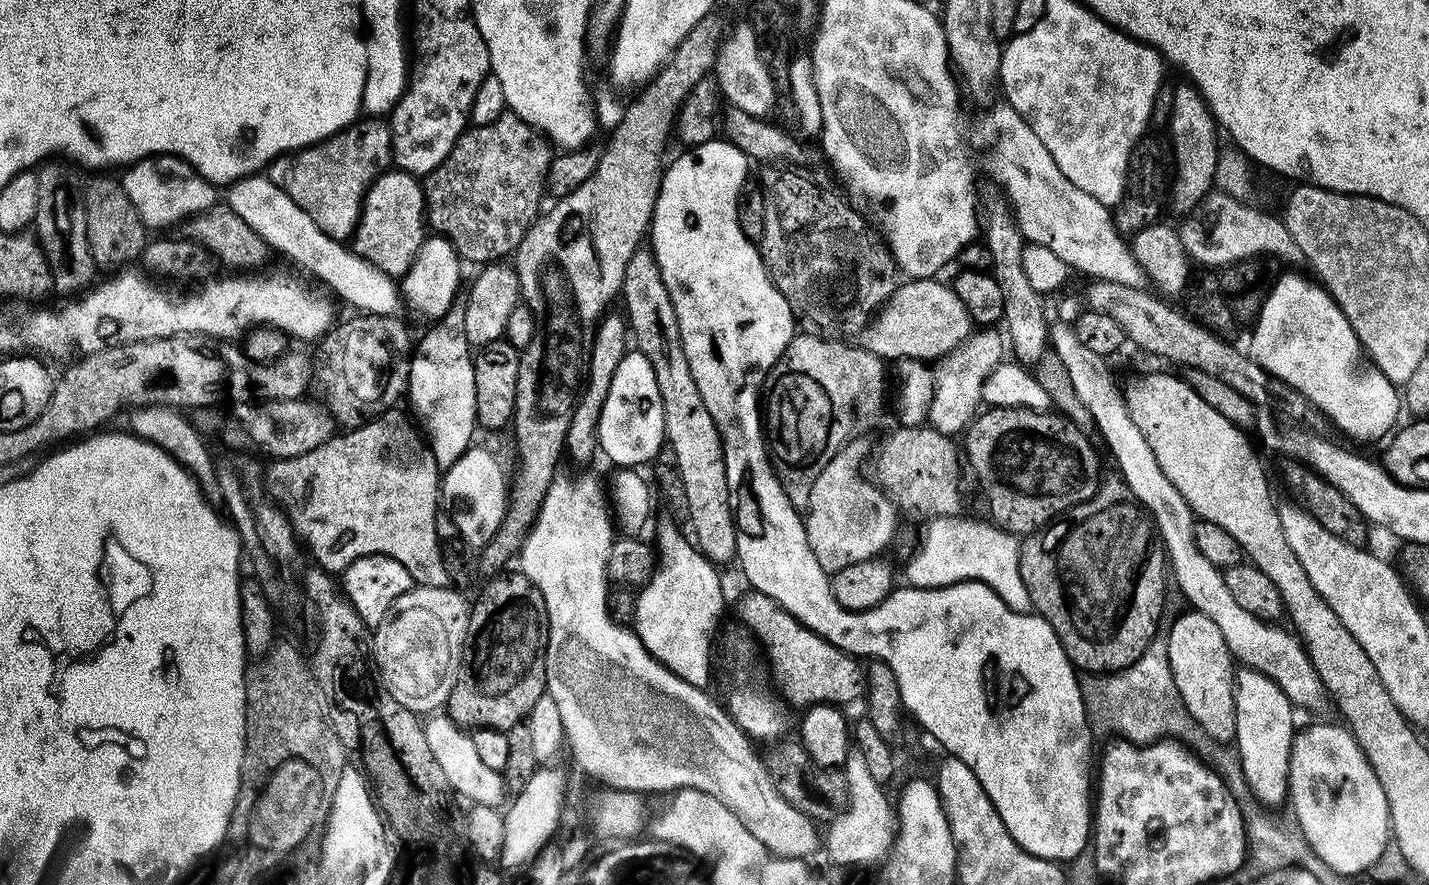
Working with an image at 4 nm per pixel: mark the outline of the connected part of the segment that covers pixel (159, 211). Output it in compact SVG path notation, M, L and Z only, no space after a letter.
M149 158L140 160L137 164L127 165L119 177L119 182L126 198L134 202L134 210L138 210L140 221L148 230L168 228L171 224L179 226L191 216L202 214L218 203L217 185L193 172L179 158L168 158L163 162Z

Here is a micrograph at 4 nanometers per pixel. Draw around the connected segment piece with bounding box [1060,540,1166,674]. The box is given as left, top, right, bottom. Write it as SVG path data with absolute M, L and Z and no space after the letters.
M1159 540L1152 548L1148 568L1144 570L1144 574L1140 578L1132 610L1130 610L1126 622L1122 624L1122 636L1118 640L1106 642L1104 646L1102 644L1088 644L1088 642L1084 642L1076 636L1063 636L1060 639L1062 650L1073 668L1081 672L1109 674L1130 666L1142 657L1146 648L1155 639L1156 633L1162 624L1160 623L1160 615L1164 612L1164 572L1166 576L1166 553L1163 540Z

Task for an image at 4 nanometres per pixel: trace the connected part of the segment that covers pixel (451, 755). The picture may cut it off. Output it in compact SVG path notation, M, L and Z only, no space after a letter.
M446 714L431 715L424 725L424 733L429 743L430 752L434 754L438 766L446 775L449 787L459 797L462 795L468 798L471 803L488 805L491 808L501 807L508 794L504 777L479 760L479 753L475 749L472 736L465 729L457 727Z

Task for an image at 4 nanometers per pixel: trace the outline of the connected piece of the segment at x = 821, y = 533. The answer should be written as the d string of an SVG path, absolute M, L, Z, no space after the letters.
M856 438L845 444L844 449L835 456L818 474L818 482L814 482L814 490L810 490L810 502L804 516L804 529L806 538L810 542L810 550L814 550L814 558L818 558L818 566L829 574L835 574L846 570L846 566L854 566L863 560L875 560L881 555L880 552L888 543L895 541L896 518L898 511L892 503L888 493L884 491L879 483L867 480L860 473L860 463L868 452L868 444L864 438Z

